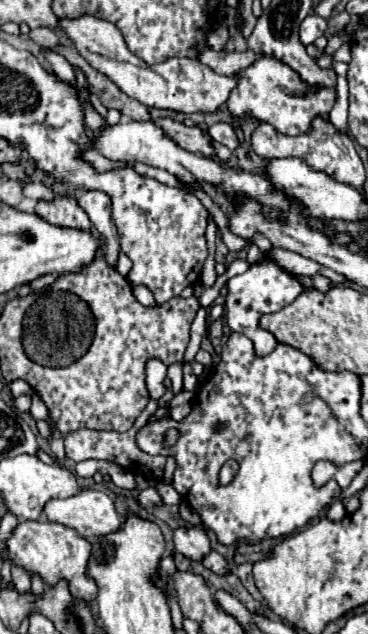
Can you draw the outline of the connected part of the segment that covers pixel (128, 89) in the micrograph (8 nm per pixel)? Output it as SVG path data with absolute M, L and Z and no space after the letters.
M96 16L60 18L58 28L96 70L106 74L124 94L150 108L176 110L182 114L210 114L228 100L230 90L236 86L234 76L220 76L196 58L168 58L156 66L144 64L144 60L128 50L120 30L114 24L108 24L108 20Z

